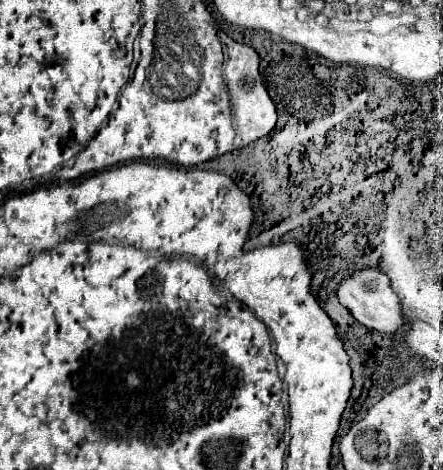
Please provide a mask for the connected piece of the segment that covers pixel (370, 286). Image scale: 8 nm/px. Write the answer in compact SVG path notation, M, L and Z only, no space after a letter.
M363 268L353 272L347 280L343 280L337 288L337 298L339 302L353 314L357 322L361 322L367 328L379 330L379 332L397 332L399 326L403 326L403 316L401 316L401 306L397 294L391 290L389 276L377 268Z

